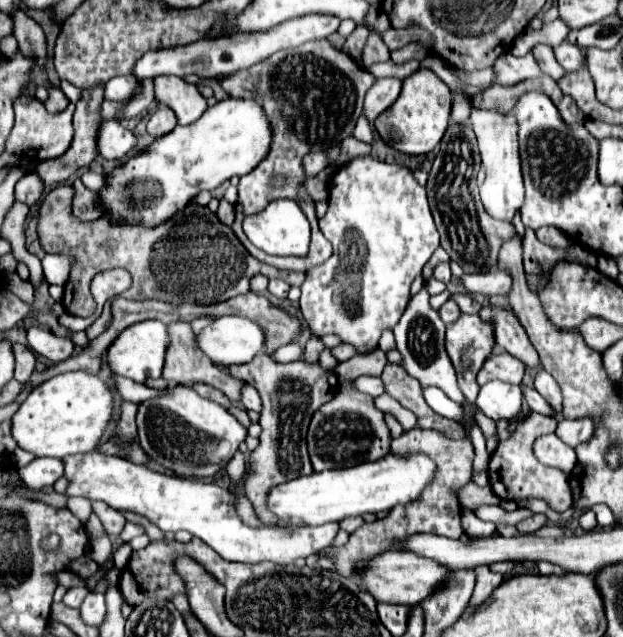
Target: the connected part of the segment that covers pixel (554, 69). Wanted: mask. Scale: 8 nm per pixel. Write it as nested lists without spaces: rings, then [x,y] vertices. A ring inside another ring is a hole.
[[[537,44],[533,48],[533,54],[535,54],[535,60],[539,64],[539,68],[549,74],[553,80],[561,80],[567,72],[561,68],[561,64],[557,64],[555,56],[553,56],[553,48],[547,46],[547,44]]]

